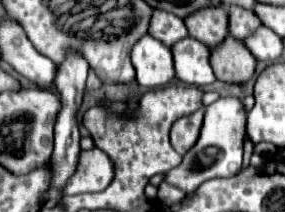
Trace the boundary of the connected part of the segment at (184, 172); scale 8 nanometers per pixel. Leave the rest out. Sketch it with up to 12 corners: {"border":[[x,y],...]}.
{"border":[[239,98],[205,108],[201,136],[165,182],[193,192],[241,170]]}

